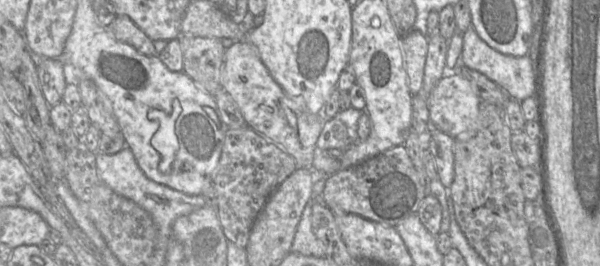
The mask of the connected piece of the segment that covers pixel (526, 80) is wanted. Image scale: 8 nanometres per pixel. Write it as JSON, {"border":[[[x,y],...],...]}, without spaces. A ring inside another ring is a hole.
{"border":[[[472,25],[463,34],[463,50],[461,59],[465,66],[483,73],[489,79],[494,81],[508,94],[510,98],[522,101],[533,95],[533,59],[529,55],[515,57],[495,50],[481,39]]]}

